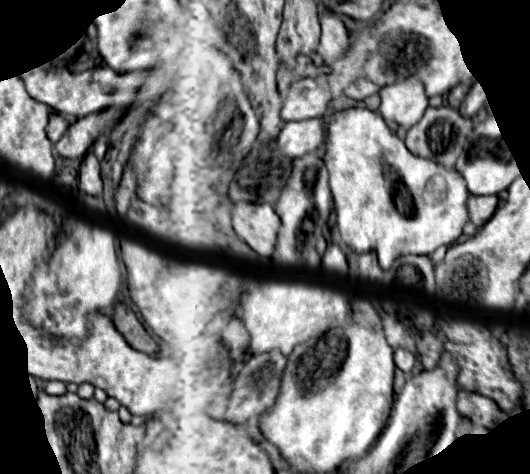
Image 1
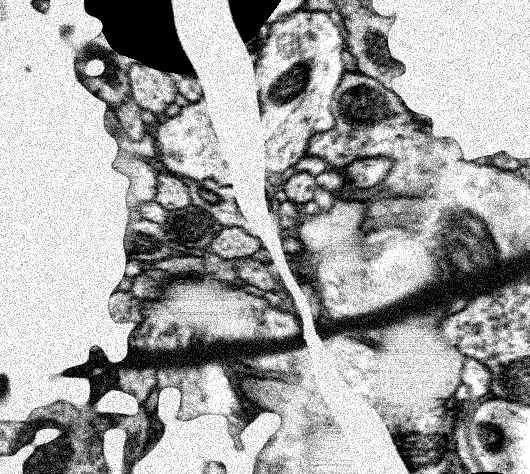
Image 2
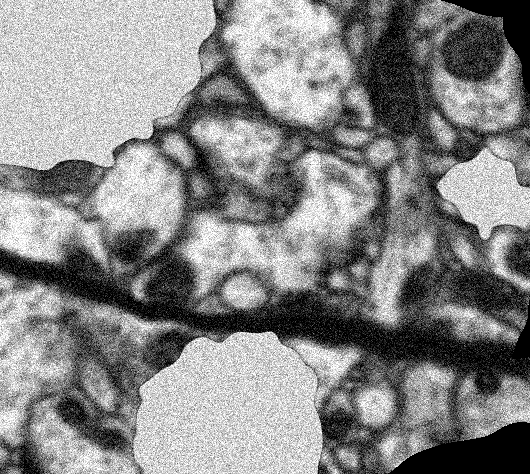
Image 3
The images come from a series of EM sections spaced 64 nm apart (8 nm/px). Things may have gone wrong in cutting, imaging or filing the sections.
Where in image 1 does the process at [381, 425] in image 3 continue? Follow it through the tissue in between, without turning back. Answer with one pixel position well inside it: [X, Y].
[403, 103]

